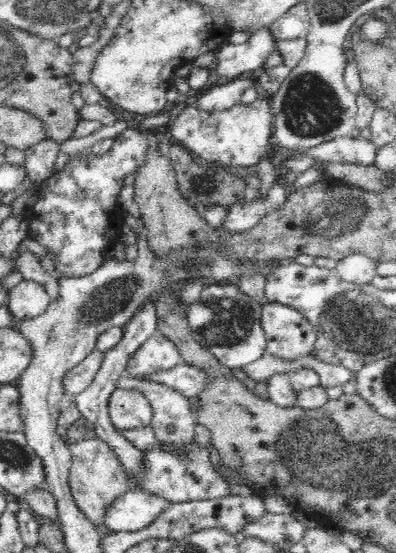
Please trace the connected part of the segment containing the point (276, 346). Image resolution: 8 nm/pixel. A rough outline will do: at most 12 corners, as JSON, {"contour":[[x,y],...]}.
{"contour":[[267,303],[264,354],[297,360],[315,329],[296,308]]}

